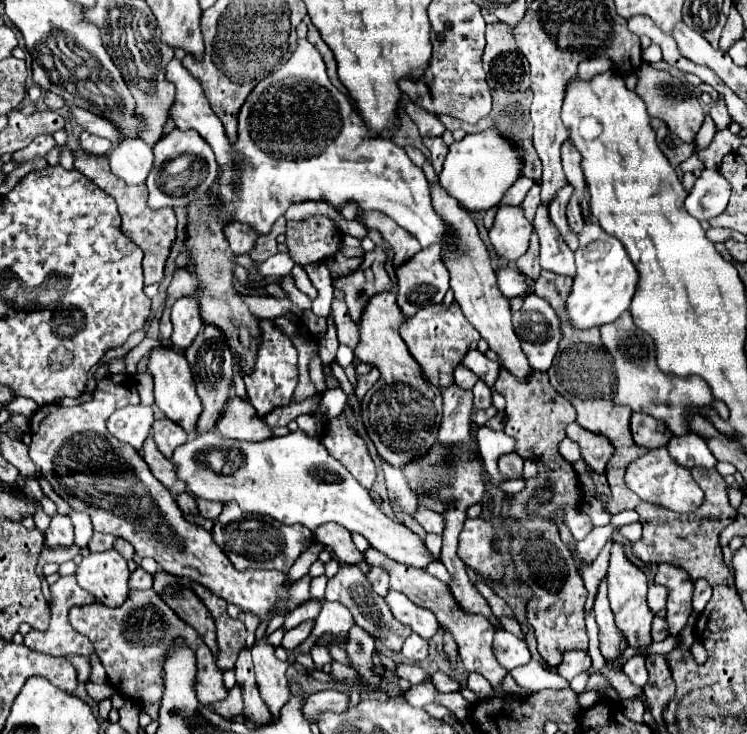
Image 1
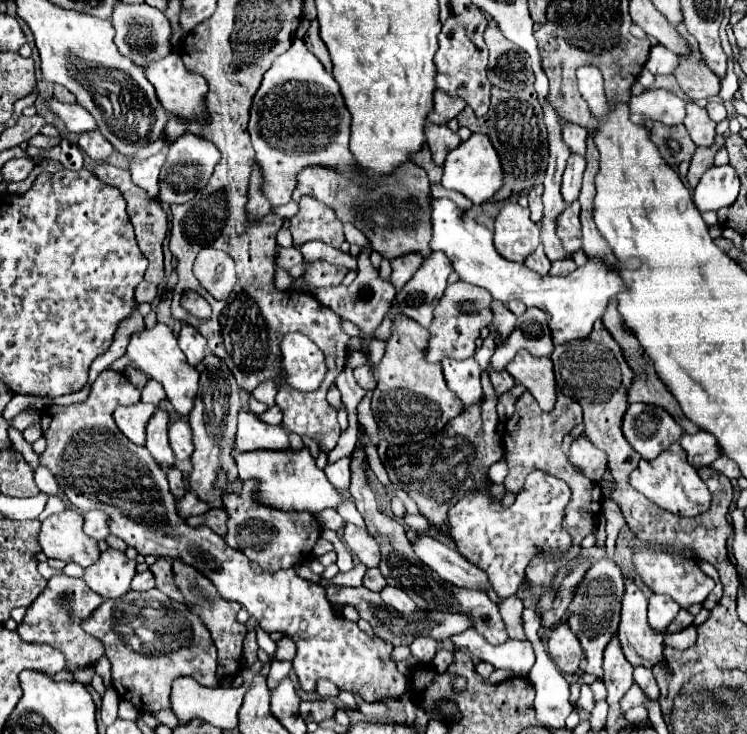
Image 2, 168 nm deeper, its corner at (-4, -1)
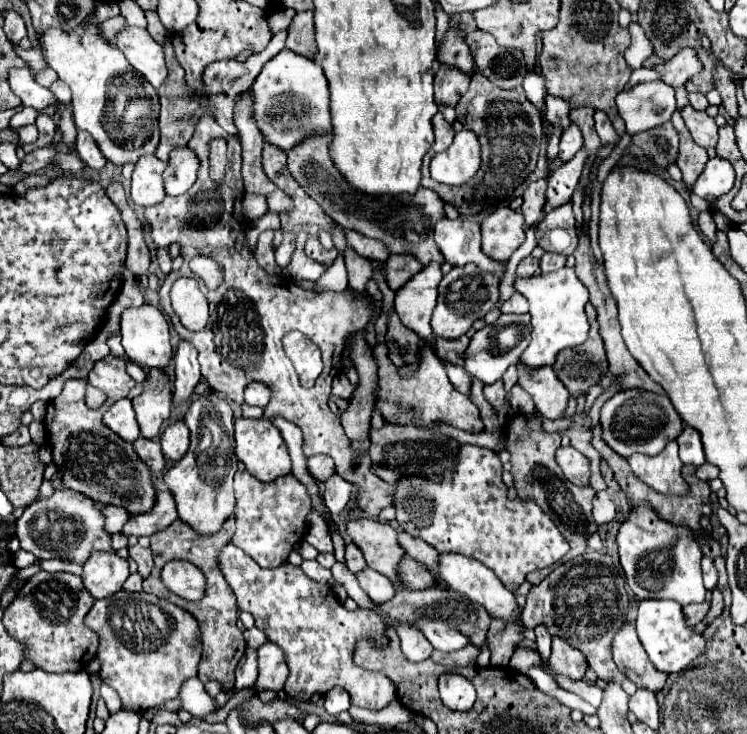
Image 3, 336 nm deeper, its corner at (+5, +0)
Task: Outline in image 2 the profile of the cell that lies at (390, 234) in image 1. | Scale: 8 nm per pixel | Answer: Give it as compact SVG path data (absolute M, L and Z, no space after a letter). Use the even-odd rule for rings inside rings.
M407 253L399 259L391 261L393 273L391 273L391 283L395 285L395 289L401 289L419 269L419 265L423 263L423 255L421 253Z

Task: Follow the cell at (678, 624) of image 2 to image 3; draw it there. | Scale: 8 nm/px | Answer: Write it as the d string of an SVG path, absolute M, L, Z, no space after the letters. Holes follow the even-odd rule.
M702 602L702 604L688 604L684 608L686 612L686 618L692 622L692 624L700 624L704 620L704 616L708 614L710 610L710 602Z

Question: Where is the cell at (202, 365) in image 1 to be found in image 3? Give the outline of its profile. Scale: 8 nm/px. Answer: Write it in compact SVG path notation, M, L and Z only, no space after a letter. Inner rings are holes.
M210 392L190 404L184 422L190 428L190 448L178 464L166 470L164 482L176 500L178 520L188 524L194 532L210 536L224 526L236 506L232 488L238 466L234 452L234 416L228 402L220 398L218 392Z

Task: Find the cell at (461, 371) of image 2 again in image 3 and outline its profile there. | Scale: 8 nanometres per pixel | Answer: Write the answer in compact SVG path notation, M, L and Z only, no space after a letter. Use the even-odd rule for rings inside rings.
M436 336L436 354L444 360L450 360L452 364L462 366L462 352L466 352L468 342L470 342L468 336L460 336L460 338L454 338L454 340Z

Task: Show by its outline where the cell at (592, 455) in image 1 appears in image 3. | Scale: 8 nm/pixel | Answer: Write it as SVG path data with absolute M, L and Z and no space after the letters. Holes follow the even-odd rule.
M568 446L568 448L560 448L556 452L556 462L562 468L562 472L566 474L566 478L570 482L574 482L576 486L588 486L590 480L590 460L580 454L576 448Z

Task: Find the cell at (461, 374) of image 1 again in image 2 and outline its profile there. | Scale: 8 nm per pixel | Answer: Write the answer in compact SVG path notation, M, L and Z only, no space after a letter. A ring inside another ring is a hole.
M493 323L488 325L489 336L483 339L483 345L477 349L477 353L475 353L475 361L479 363L479 367L481 369L487 369L489 367L489 359L491 359L491 355L493 355L493 351L495 351L495 337L497 335L495 331L495 327L493 327Z

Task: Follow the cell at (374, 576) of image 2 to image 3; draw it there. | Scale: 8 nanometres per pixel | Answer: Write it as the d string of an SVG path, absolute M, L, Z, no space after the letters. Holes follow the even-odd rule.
M348 542L344 548L346 548L346 564L348 564L348 570L350 572L356 574L358 568L366 568L366 562L362 558L362 552L360 552L360 548L356 548L354 542Z

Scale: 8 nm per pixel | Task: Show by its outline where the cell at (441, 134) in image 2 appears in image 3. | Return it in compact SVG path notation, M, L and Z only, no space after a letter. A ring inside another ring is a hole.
M438 112L432 122L434 122L436 142L434 142L434 146L432 146L430 152L432 152L432 154L438 154L438 152L444 152L444 150L452 144L452 140L454 140L454 130L452 130L452 124L448 124L448 122L444 120L442 112Z

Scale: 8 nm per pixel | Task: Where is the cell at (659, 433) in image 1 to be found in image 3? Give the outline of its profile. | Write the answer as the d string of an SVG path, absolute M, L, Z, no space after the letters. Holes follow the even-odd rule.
M626 388L616 396L612 396L602 406L600 426L602 426L602 440L624 458L628 458L634 452L648 454L648 456L660 454L664 446L670 440L676 440L684 430L684 422L674 410L668 396L642 390L642 388Z

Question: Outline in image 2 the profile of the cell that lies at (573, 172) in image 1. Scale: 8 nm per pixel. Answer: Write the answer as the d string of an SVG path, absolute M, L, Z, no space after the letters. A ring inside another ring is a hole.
M565 125L563 127L563 141L569 147L573 155L585 157L585 141L587 141L587 129L579 125Z

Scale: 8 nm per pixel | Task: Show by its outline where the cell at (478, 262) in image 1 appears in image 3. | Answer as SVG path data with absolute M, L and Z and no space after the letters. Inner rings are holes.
M518 364L518 382L520 386L532 396L536 410L550 420L564 418L564 410L570 400L570 392L566 386L558 380L556 372L552 368L540 368L538 372L526 372Z

